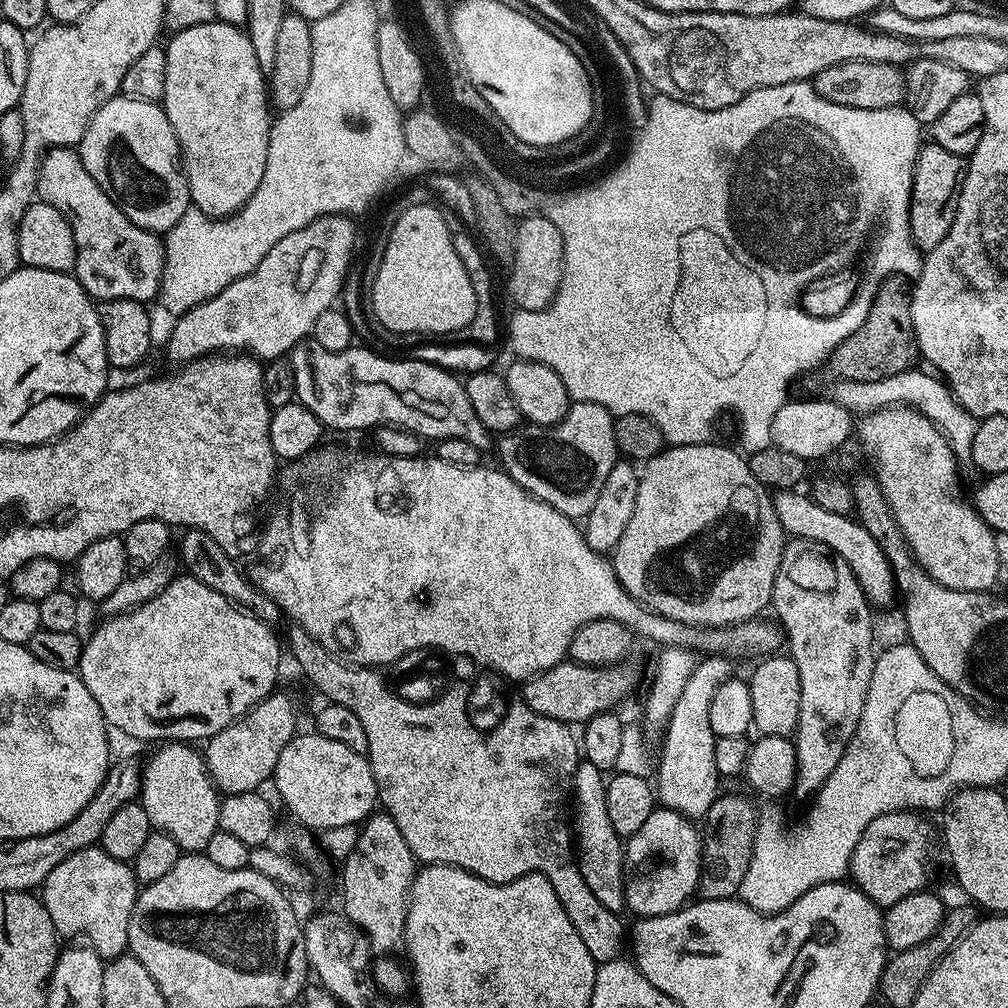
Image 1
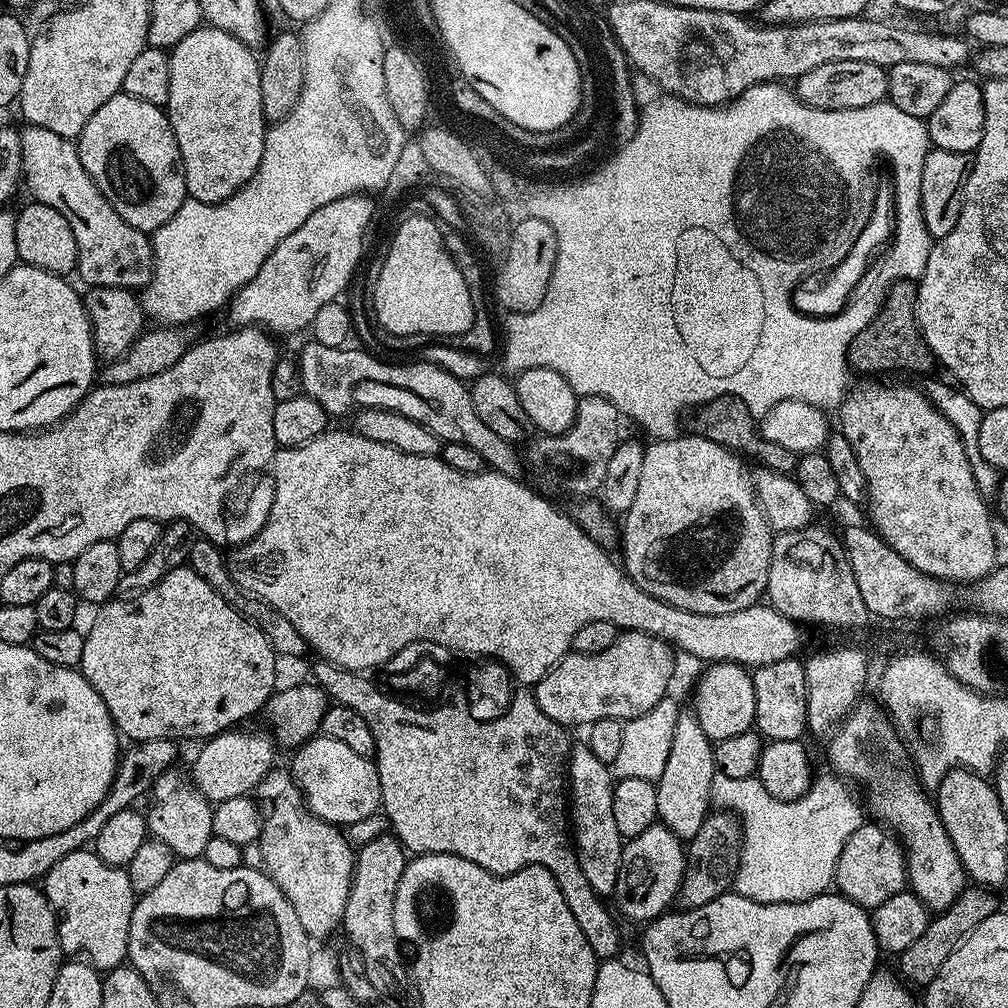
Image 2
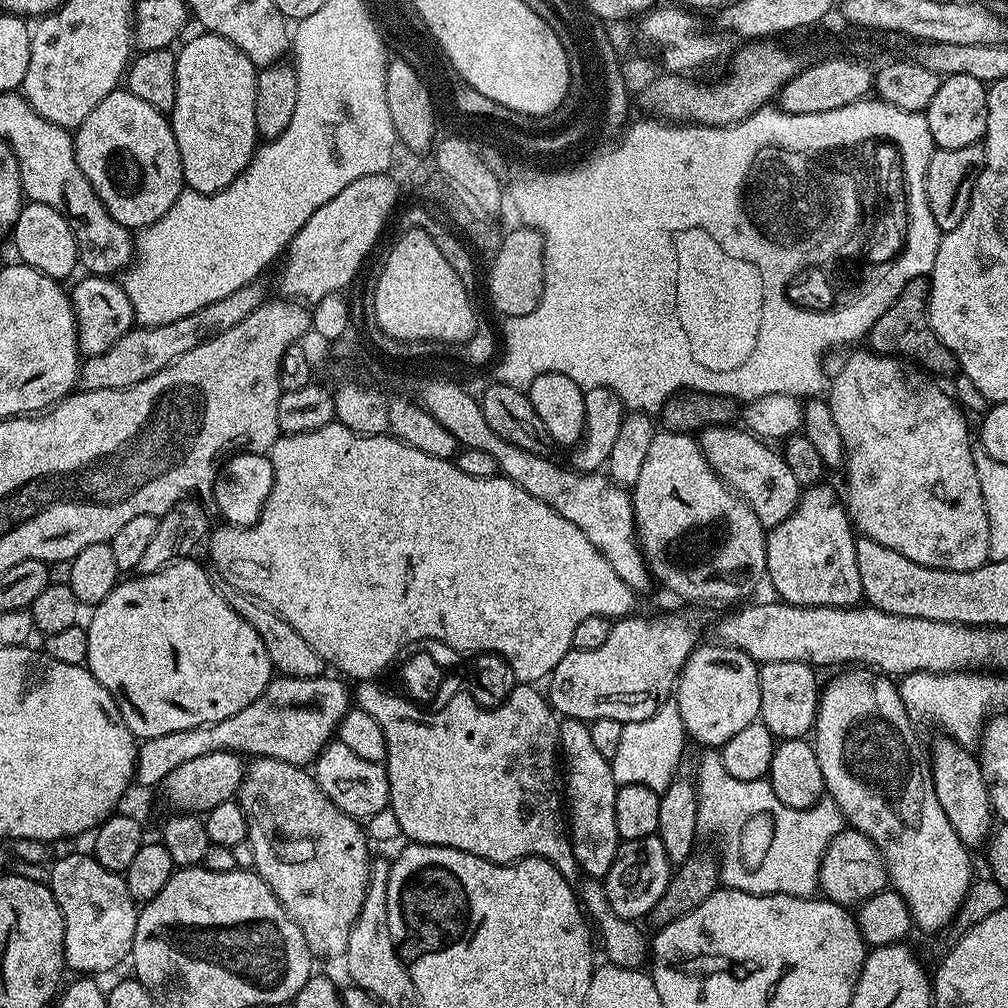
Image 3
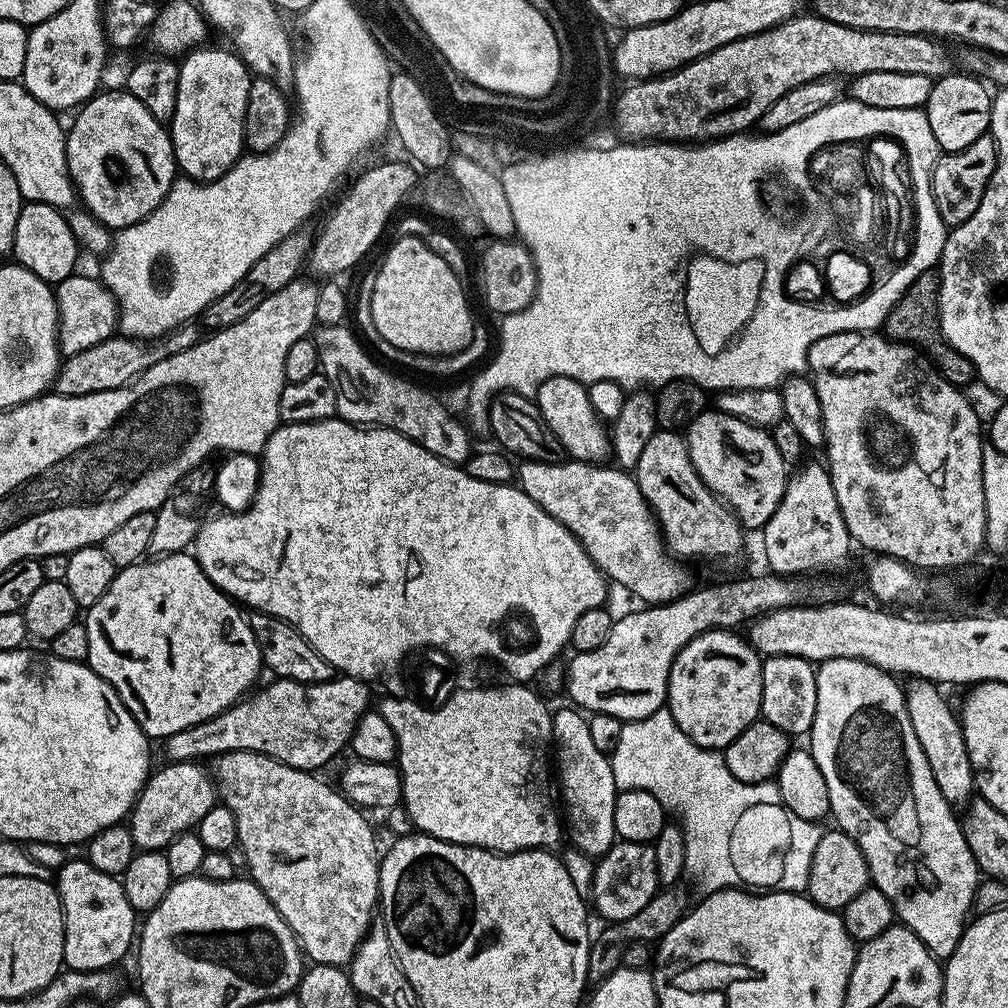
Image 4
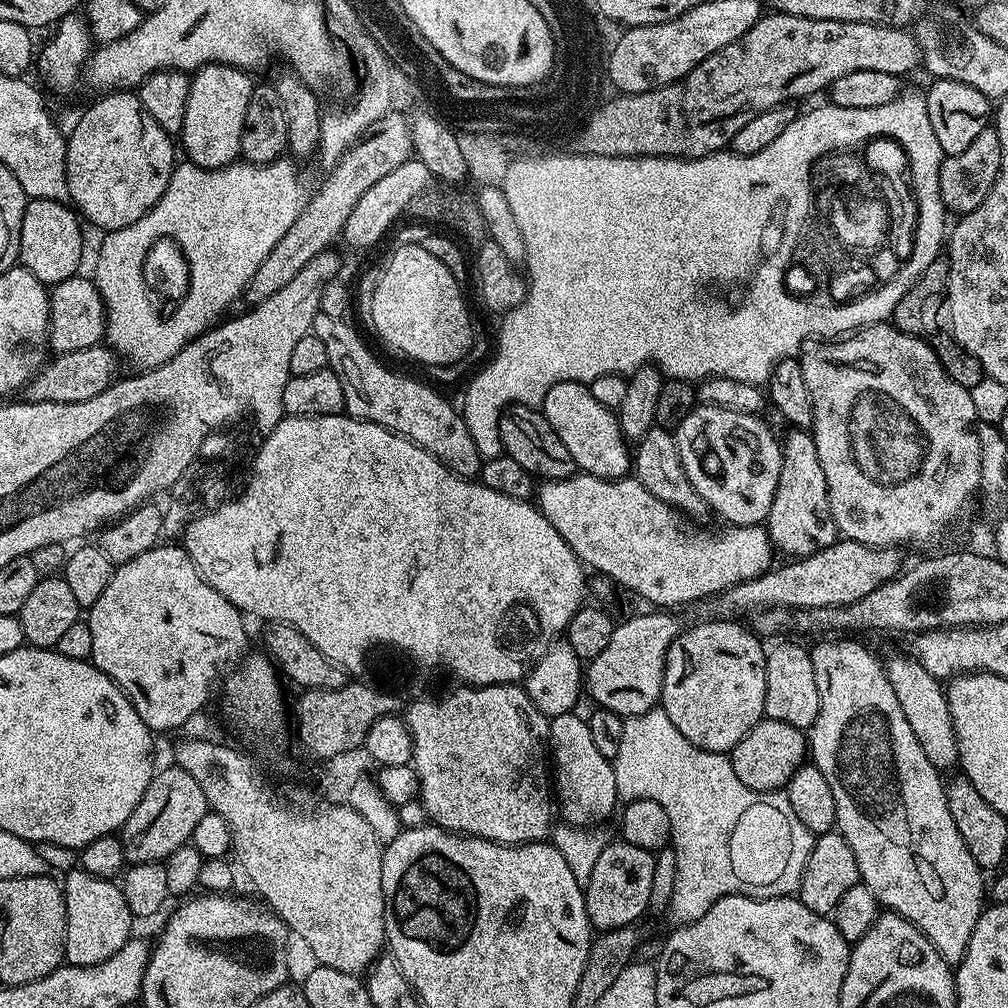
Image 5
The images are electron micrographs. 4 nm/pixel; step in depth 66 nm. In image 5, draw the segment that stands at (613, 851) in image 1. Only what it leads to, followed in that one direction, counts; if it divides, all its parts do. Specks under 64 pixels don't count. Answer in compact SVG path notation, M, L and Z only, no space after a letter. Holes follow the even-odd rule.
M572 710L557 711L548 725L550 768L554 773L554 800L558 805L559 819L563 823L573 826L600 826L618 808L615 770L613 761L607 760L596 749L587 719L583 715L575 716L576 714Z

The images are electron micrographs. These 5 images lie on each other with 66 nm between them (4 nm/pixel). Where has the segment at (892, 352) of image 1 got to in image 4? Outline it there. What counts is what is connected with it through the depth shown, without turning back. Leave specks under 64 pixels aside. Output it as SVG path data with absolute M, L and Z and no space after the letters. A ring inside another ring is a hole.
M935 271L922 274L906 290L906 294L894 306L894 310L890 310L882 332L889 340L899 340L920 350L932 348L933 353L931 352L931 355L934 357L937 372L945 376L950 383L965 386L976 380L976 371L965 356L958 354L952 347L942 342L942 337L938 331L938 320L934 315L938 308L939 298L939 275Z

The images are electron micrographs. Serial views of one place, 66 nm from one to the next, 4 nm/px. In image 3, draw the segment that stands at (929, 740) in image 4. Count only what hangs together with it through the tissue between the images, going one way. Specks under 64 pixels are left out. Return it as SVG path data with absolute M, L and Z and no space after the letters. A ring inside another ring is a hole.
M939 738L930 744L930 763L932 765L932 781L934 794L938 794L938 802L942 811L954 826L954 834L970 850L983 845L994 828L994 813L992 803L986 790L984 775L980 769L980 761L972 756L965 745L951 738Z

